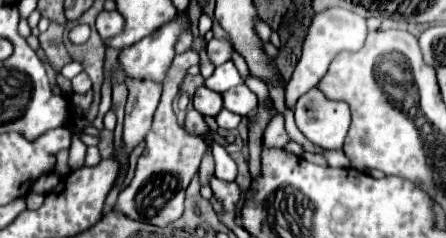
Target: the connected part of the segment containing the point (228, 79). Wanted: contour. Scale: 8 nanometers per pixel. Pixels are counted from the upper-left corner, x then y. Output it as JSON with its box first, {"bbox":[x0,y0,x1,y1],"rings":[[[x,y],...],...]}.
{"bbox":[204,61,242,93],"rings":[[[228,61],[228,63],[216,67],[214,73],[212,73],[208,79],[204,79],[204,85],[206,85],[208,89],[212,89],[212,91],[218,91],[218,93],[224,93],[224,91],[228,91],[230,87],[236,87],[236,85],[240,85],[240,83],[242,83],[240,73],[238,73],[238,69],[234,67],[232,61]]]}

